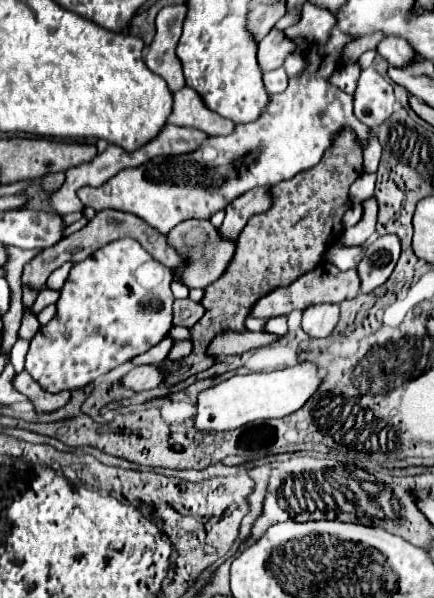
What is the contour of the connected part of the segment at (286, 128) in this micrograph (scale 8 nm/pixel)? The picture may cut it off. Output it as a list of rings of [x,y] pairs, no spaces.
[[[333,28],[333,36],[327,44],[313,44],[305,54],[307,66],[303,74],[289,78],[287,90],[275,94],[263,116],[255,122],[237,126],[229,136],[207,138],[195,152],[183,154],[181,158],[159,156],[143,166],[119,170],[115,178],[101,186],[79,188],[79,200],[95,212],[109,208],[135,214],[167,234],[183,220],[211,218],[231,200],[253,188],[273,186],[293,178],[297,172],[313,168],[331,146],[333,134],[345,126],[351,126],[359,142],[365,144],[369,128],[355,120],[353,98],[327,82],[339,66],[341,50],[349,40],[351,36]]]

